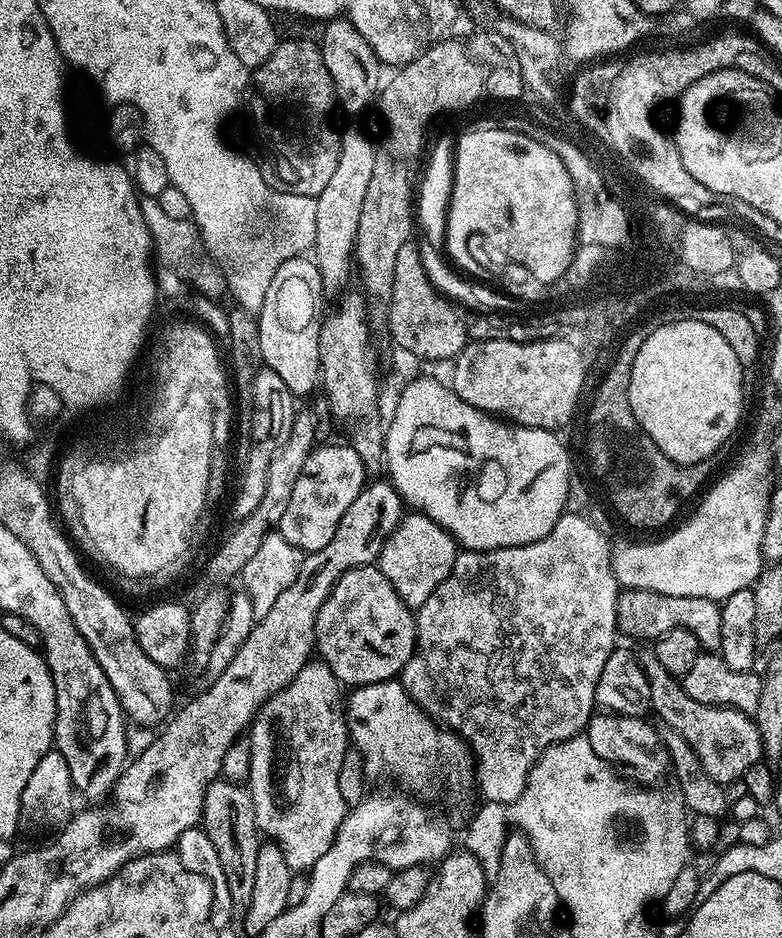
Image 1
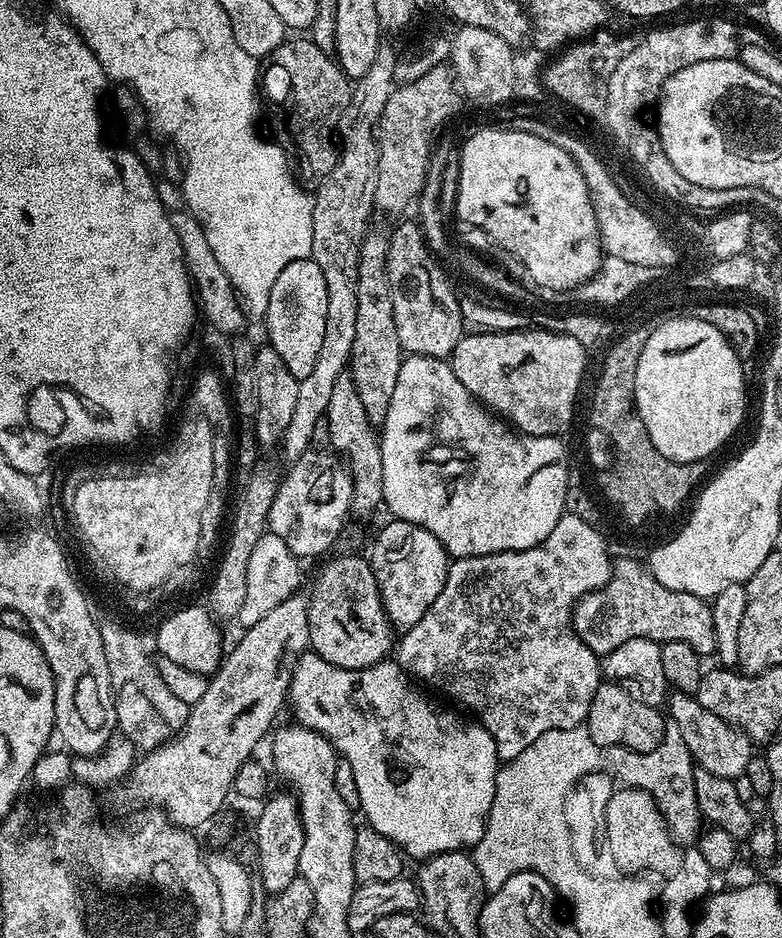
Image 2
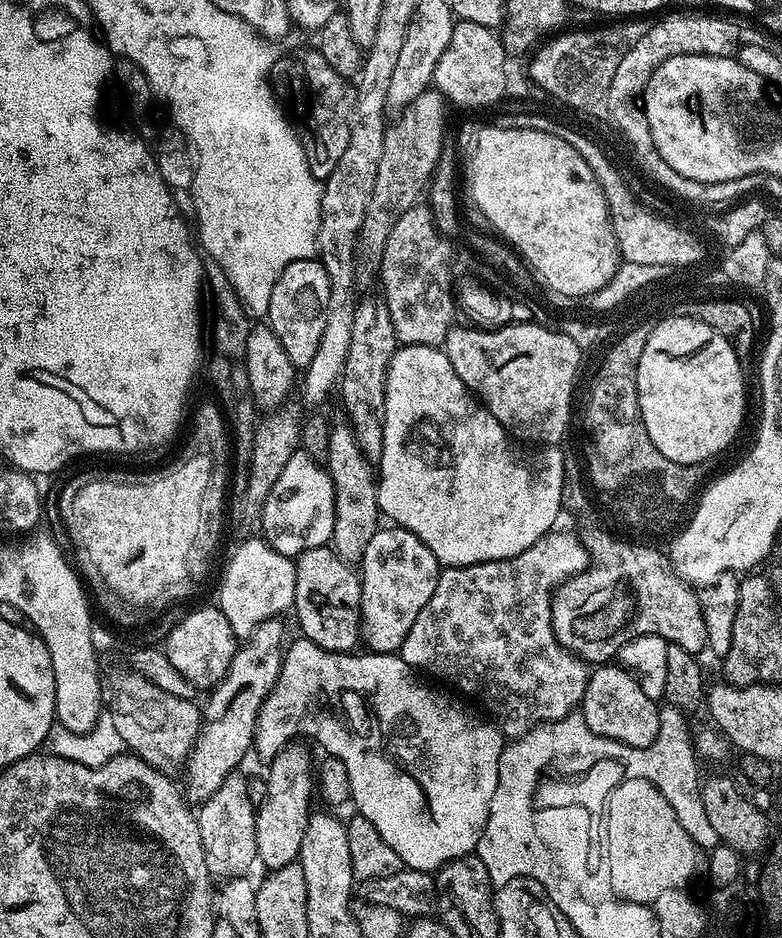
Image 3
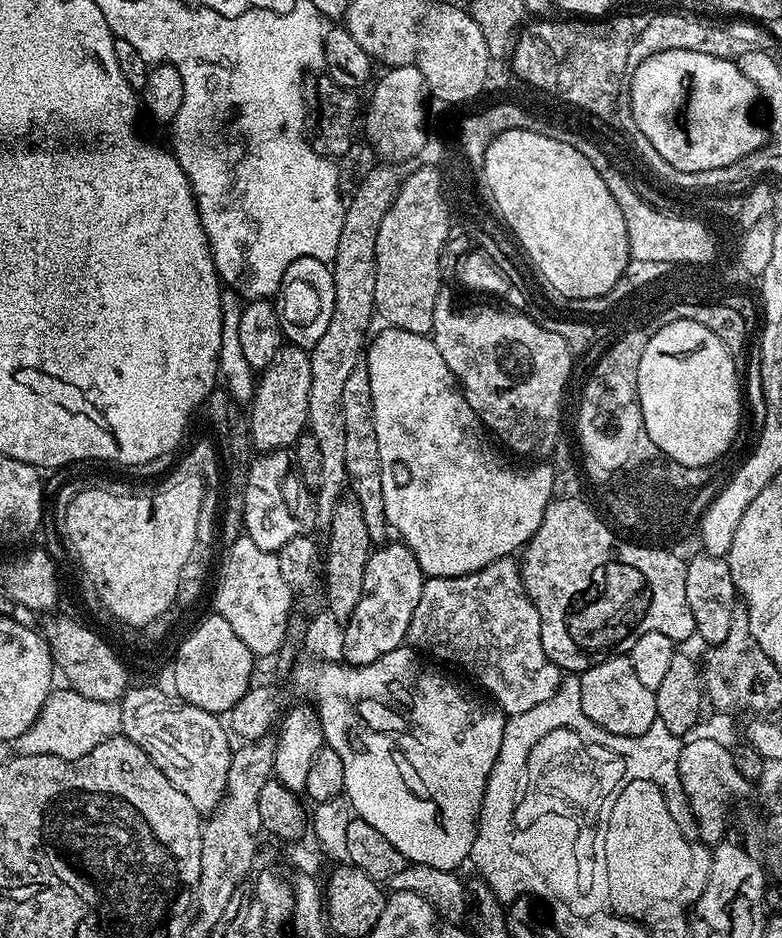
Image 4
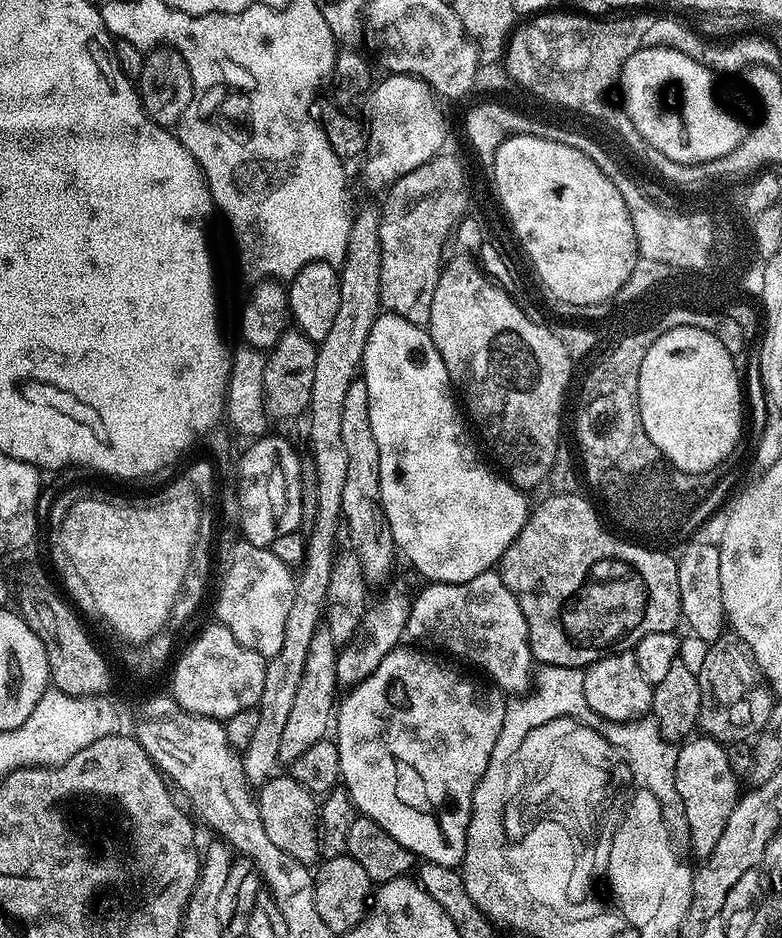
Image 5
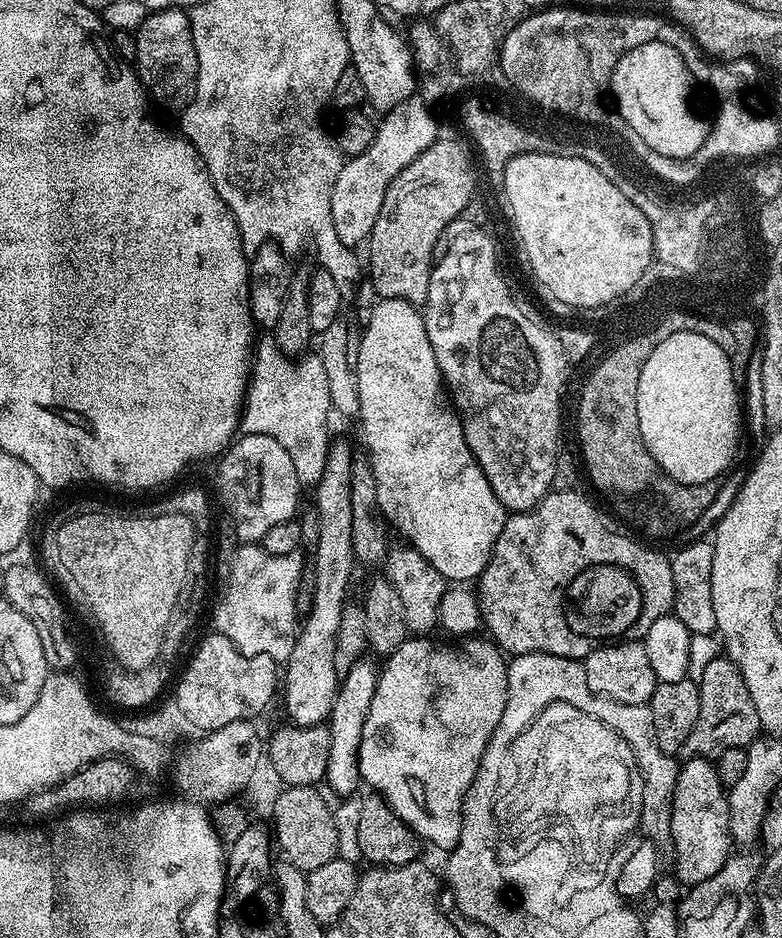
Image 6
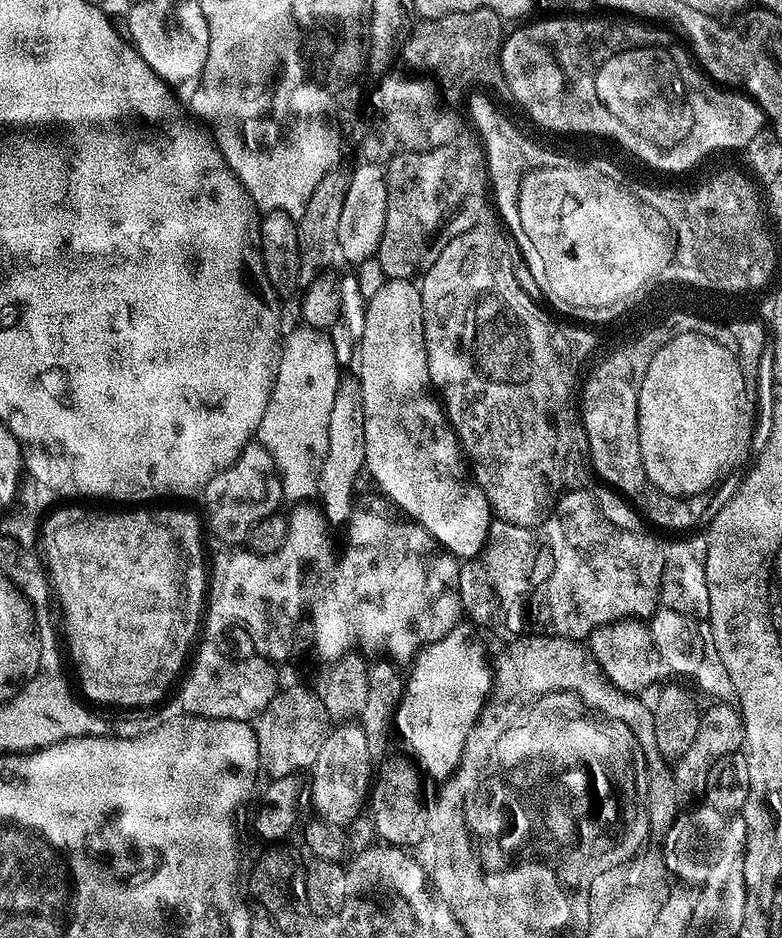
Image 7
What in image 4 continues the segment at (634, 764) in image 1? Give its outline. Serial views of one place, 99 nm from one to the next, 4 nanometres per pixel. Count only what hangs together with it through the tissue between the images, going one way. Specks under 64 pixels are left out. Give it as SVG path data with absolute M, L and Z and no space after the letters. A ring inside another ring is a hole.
M627 655L611 656L598 662L579 673L578 679L582 690L582 710L590 722L598 722L598 726L610 730L610 734L623 736L641 736L650 730L656 720L656 694L653 689L642 686Z

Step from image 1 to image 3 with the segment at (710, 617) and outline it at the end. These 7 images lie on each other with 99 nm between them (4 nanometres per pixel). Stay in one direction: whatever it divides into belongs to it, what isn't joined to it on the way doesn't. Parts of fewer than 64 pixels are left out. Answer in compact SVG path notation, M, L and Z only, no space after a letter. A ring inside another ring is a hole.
M595 530L587 537L583 537L582 543L588 550L588 567L582 572L569 577L568 580L563 581L552 593L552 629L558 638L558 642L572 653L574 656L580 657L581 660L587 662L592 666L600 666L608 660L617 655L622 646L626 646L626 642L630 642L639 636L661 636L662 639L667 640L669 644L676 644L682 650L693 654L703 653L708 647L708 639L706 638L706 622L702 622L702 614L700 613L700 597L690 587L687 580L680 576L672 567L669 557L665 553L656 555L654 552L645 552L643 549L628 548L628 545L620 544L615 540L607 539L602 530Z

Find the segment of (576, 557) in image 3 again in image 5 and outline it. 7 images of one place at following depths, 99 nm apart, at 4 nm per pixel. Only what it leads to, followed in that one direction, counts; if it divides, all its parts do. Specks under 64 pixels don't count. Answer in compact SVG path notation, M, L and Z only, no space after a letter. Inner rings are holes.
M499 571L483 572L478 578L470 578L470 582L432 582L424 587L428 588L422 589L416 600L414 596L408 609L407 635L416 640L429 640L452 656L477 664L501 692L523 693L534 678L528 627L516 596L505 586Z

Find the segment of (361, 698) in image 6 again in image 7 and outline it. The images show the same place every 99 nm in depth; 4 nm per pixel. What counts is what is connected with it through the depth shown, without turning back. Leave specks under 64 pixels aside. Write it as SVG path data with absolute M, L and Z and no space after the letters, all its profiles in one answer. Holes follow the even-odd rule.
M340 722L329 731L326 742L322 742L318 762L314 762L310 770L312 804L321 819L330 824L348 826L365 811L374 783L372 760L374 753L370 750L370 742L366 742L366 730L359 722Z

